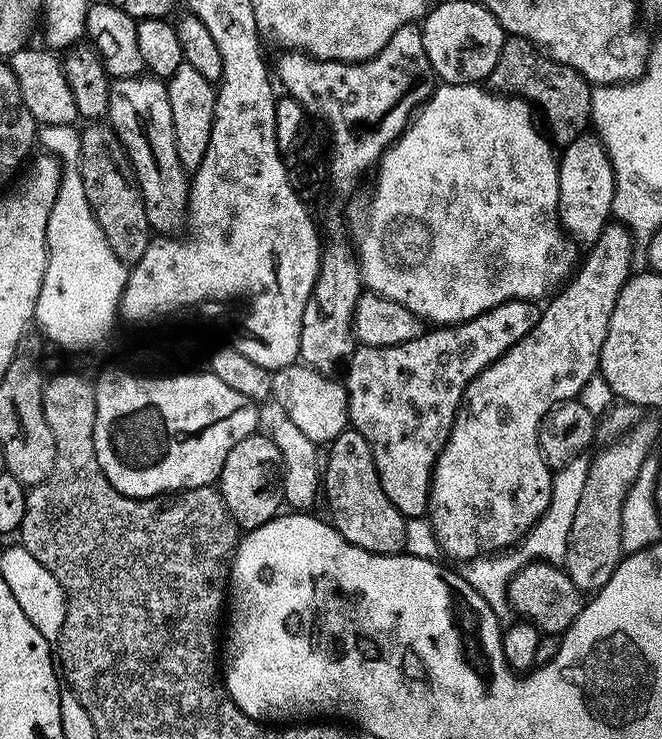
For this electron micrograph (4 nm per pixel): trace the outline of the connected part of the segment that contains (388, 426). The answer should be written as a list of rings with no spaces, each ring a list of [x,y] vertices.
[[[507,300],[461,324],[436,326],[431,330],[425,331],[423,336],[414,338],[410,342],[395,344],[394,346],[382,346],[381,348],[360,346],[348,357],[346,361],[348,377],[343,377],[342,380],[348,393],[348,423],[351,427],[356,429],[358,434],[362,434],[362,438],[366,438],[366,442],[370,442],[372,453],[374,454],[374,466],[378,470],[378,478],[382,482],[382,490],[386,490],[386,498],[390,498],[390,502],[394,502],[394,506],[404,515],[404,517],[420,518],[427,513],[428,491],[432,485],[432,468],[435,466],[438,457],[440,457],[441,450],[446,446],[448,435],[452,433],[452,423],[455,422],[462,407],[464,391],[468,389],[469,382],[472,381],[483,368],[488,367],[488,365],[494,363],[498,357],[509,352],[519,340],[526,338],[526,334],[530,334],[530,330],[534,330],[534,326],[540,321],[541,311],[541,305],[534,300]]]

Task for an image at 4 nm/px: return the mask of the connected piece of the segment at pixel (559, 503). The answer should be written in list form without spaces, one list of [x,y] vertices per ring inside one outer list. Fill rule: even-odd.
[[[581,459],[572,460],[565,467],[553,473],[551,500],[547,510],[535,527],[528,532],[523,542],[508,553],[496,552],[492,555],[481,554],[467,561],[463,578],[472,589],[482,594],[489,605],[499,607],[508,604],[508,585],[513,577],[531,562],[561,565],[568,555],[570,530],[574,524],[575,511],[578,510],[579,499],[582,498],[587,476],[587,465]]]

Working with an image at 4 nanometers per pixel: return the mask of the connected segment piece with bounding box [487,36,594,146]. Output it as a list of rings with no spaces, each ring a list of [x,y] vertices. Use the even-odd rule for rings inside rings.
[[[508,36],[504,49],[500,52],[494,70],[489,74],[487,83],[501,84],[503,91],[510,96],[518,96],[531,102],[537,109],[544,111],[548,119],[547,131],[557,145],[574,142],[589,131],[592,123],[591,98],[593,85],[570,66],[560,64],[541,49],[520,36]],[[540,107],[540,108],[539,108]],[[552,131],[552,132],[551,132]],[[556,140],[557,141],[556,141]]]

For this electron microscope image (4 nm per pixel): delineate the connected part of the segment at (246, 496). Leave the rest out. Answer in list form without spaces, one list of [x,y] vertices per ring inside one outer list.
[[[260,435],[242,438],[242,442],[238,442],[230,454],[226,454],[218,481],[218,491],[228,507],[228,513],[236,518],[237,525],[244,530],[261,528],[281,511],[282,484],[278,479],[280,451],[271,435]]]

